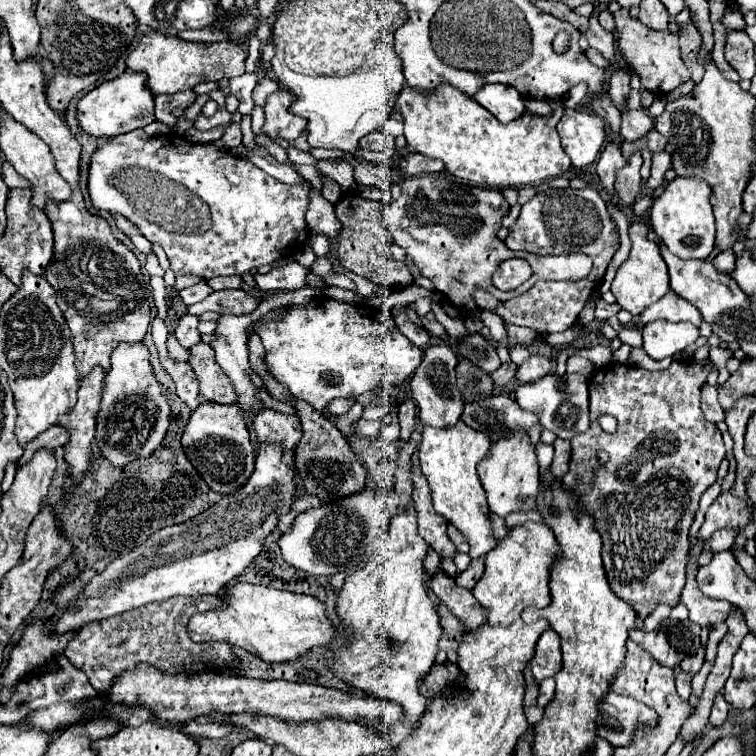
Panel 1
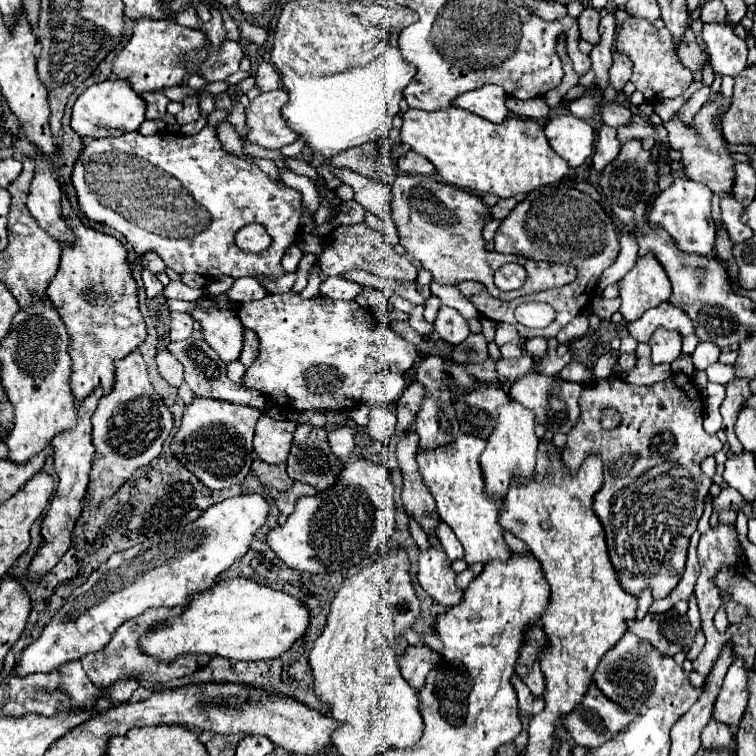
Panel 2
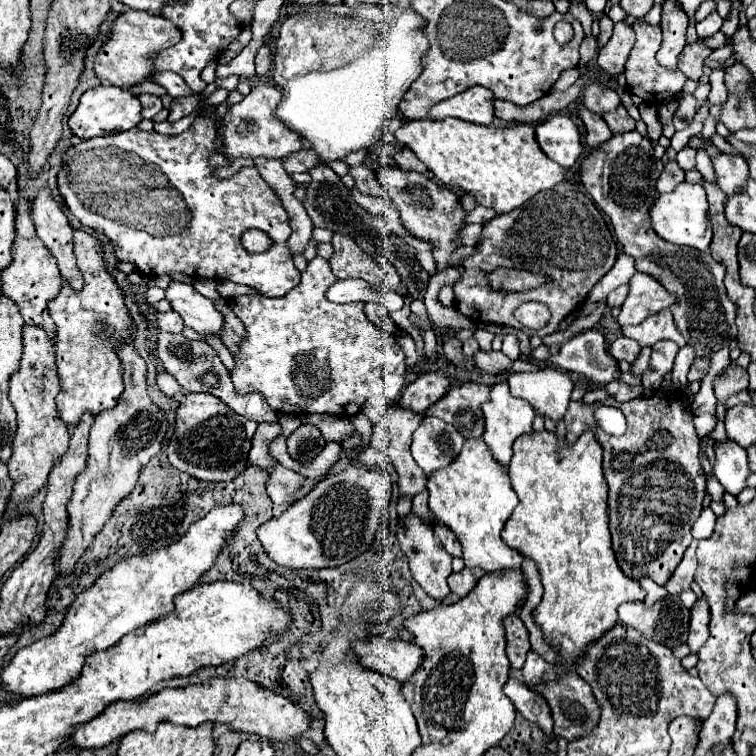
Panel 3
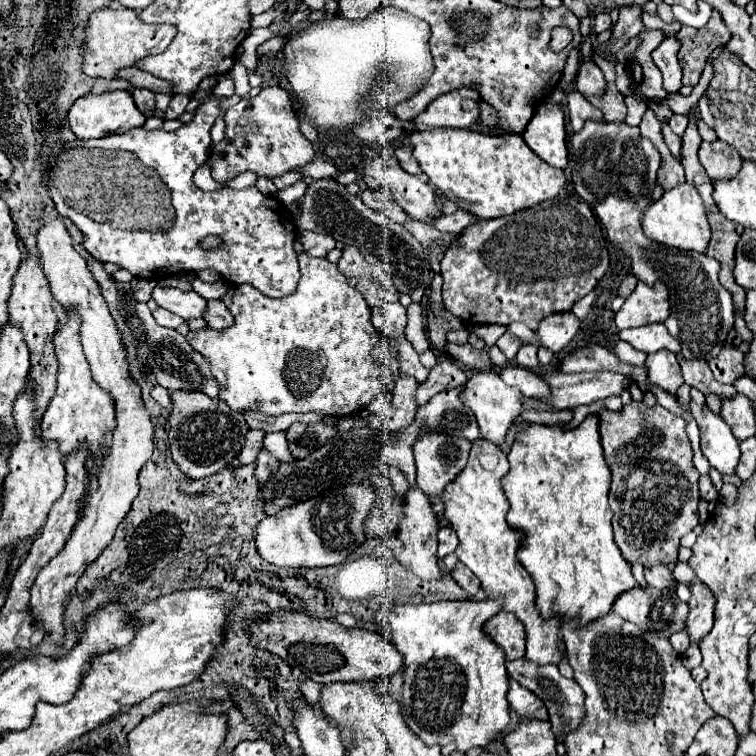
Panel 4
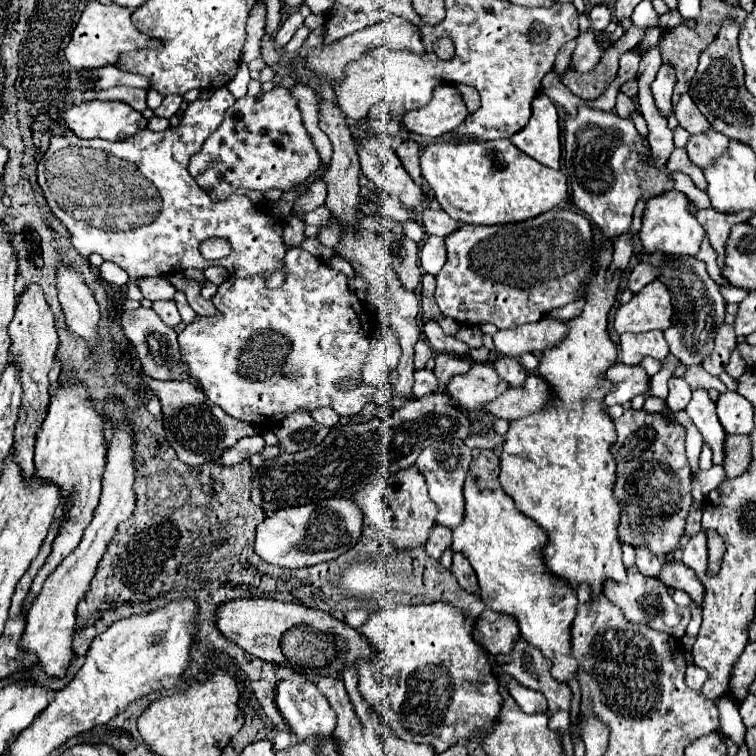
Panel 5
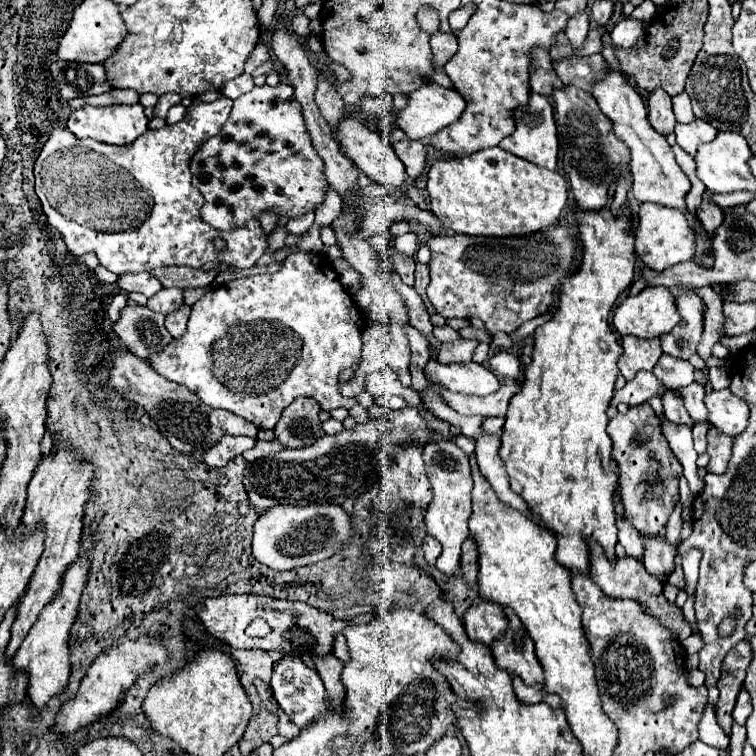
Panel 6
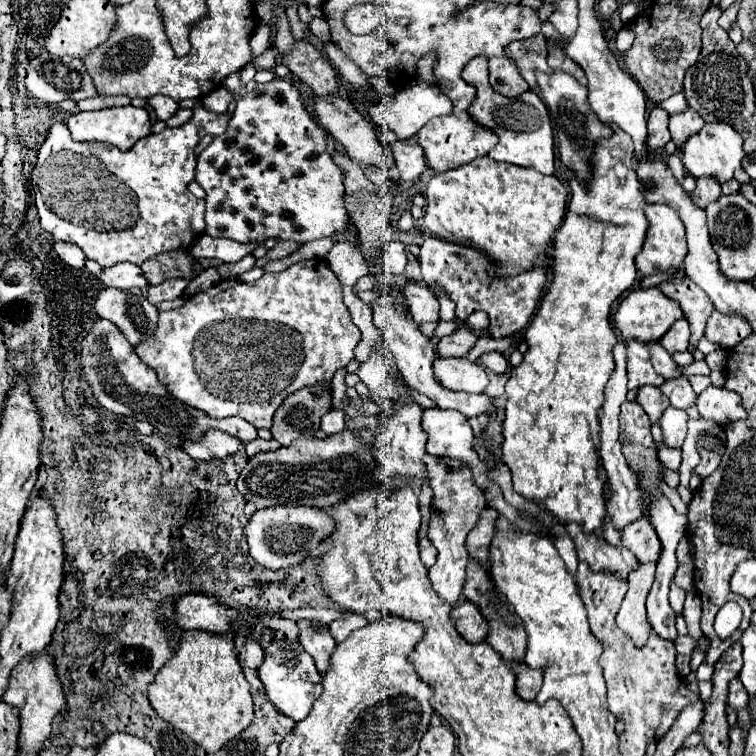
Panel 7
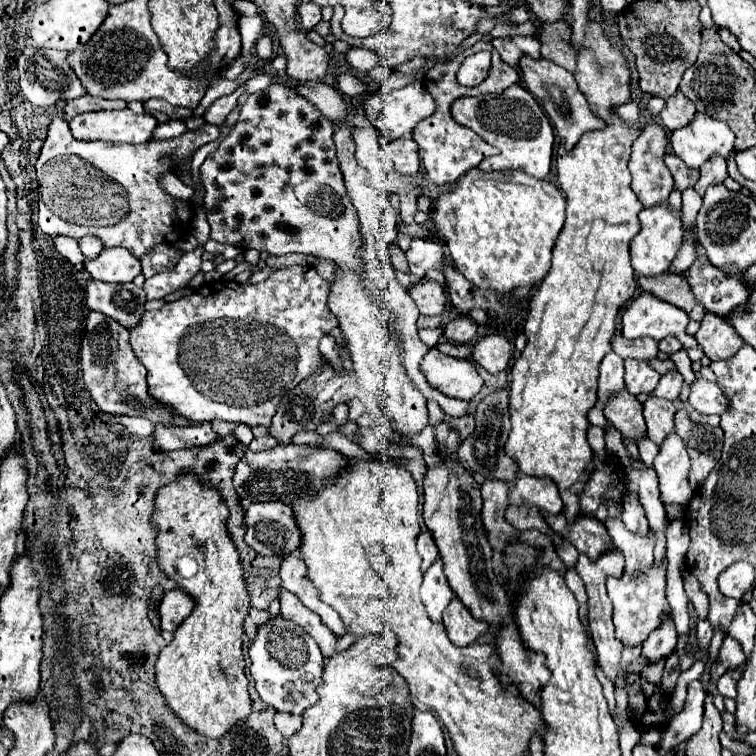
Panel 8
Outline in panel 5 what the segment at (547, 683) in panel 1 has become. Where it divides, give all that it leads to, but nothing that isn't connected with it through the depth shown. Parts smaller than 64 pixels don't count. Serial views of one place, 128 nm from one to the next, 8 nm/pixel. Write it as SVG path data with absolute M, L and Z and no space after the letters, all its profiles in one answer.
M478 448L472 450L472 454L474 454L474 458L470 464L468 480L464 484L466 516L464 516L464 524L460 524L460 528L456 528L456 532L452 534L452 538L454 538L452 550L464 552L464 556L470 560L476 576L478 576L480 598L484 600L486 608L514 616L520 624L520 634L534 648L538 648L544 658L548 658L552 662L550 674L554 676L554 680L568 684L568 680L576 678L576 674L580 672L580 662L572 656L572 636L570 636L570 628L572 628L572 620L576 616L576 604L578 604L576 592L572 586L568 586L568 582L560 580L556 574L552 576L552 572L548 572L548 568L544 566L544 558L540 556L540 552L548 544L548 532L544 528L540 528L532 518L524 516L514 506L514 500L500 486L498 454L492 450L478 450Z

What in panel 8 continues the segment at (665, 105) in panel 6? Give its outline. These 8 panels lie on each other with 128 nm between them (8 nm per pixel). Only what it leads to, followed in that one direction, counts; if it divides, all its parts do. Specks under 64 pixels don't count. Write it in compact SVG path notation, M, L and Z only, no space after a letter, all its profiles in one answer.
M648 124L642 130L640 138L632 144L632 156L630 156L630 162L628 162L628 170L632 174L632 190L638 196L638 200L644 204L644 208L652 208L656 204L666 202L672 188L674 188L672 174L668 172L668 168L664 164L666 144L668 144L666 132L658 124Z

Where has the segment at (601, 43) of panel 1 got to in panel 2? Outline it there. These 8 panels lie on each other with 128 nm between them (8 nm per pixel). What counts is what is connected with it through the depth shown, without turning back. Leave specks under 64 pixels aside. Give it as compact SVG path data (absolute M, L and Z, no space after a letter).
M584 8L582 14L578 16L578 24L580 24L580 32L582 32L582 40L590 42L590 44L598 44L600 42L600 34L598 34L598 10L594 8Z

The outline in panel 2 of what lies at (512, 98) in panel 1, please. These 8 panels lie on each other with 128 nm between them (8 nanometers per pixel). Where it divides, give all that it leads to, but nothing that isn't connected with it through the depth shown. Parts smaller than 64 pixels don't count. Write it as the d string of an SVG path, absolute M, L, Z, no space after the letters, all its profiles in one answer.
M488 84L488 86L482 86L482 88L476 88L472 92L456 96L452 100L452 106L468 110L468 112L472 112L476 116L482 116L488 122L500 124L508 116L508 110L504 106L506 98L508 96L506 96L504 88Z

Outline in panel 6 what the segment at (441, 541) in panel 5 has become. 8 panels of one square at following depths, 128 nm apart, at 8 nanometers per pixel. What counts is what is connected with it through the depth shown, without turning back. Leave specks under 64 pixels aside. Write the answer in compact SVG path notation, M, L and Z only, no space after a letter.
M426 536L422 548L424 548L424 558L426 558L426 562L428 562L430 566L434 566L434 564L436 564L436 558L440 556L440 542L438 542L438 540L432 540L432 536Z

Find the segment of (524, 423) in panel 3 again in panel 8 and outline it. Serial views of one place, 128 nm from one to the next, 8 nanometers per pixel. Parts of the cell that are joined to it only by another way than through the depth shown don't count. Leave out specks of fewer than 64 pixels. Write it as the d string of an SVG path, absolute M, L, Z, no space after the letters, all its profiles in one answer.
M430 348L422 358L420 372L432 388L458 400L470 400L484 384L472 362L446 356L436 348Z

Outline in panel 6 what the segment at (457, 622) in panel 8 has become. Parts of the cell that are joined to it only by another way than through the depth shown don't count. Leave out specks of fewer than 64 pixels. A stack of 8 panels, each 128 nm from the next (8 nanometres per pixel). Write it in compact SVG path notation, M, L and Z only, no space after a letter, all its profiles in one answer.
M480 602L480 604L472 604L464 616L464 630L468 634L468 638L478 640L486 646L492 644L492 640L500 638L504 634L504 628L508 626L508 622L502 616L502 608L494 602Z

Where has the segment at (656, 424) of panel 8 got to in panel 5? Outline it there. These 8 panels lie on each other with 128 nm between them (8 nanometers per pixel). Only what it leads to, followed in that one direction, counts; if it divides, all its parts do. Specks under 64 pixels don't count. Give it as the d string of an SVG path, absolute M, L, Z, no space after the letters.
M616 364L606 372L606 378L616 384L616 392L610 392L606 396L606 406L614 406L614 404L626 404L630 402L634 396L644 394L650 376L646 374L646 370L642 366L636 368L624 368L624 364Z

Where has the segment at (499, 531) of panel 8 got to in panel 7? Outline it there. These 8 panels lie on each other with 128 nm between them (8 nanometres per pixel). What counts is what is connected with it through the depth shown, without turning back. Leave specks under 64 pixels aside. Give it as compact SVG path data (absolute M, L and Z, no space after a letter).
M488 504L480 512L480 518L478 518L476 526L468 532L466 550L468 550L470 556L476 556L476 560L480 560L480 564L488 562L490 544L492 544L492 538L496 534L496 520L498 520L498 512L496 512L496 508L492 508Z

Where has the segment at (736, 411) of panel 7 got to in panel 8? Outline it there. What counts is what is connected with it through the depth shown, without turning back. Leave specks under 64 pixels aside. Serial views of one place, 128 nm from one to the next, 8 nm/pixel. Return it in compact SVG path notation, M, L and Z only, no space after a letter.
M696 376L696 380L690 386L688 404L702 414L724 414L724 408L728 406L728 400L720 392L718 384Z

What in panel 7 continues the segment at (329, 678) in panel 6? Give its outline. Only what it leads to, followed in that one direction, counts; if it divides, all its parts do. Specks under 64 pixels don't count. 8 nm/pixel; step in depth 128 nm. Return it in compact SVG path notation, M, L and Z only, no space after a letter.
M298 620L296 624L300 630L300 642L304 644L304 648L308 648L308 652L316 660L318 672L326 672L330 654L336 646L336 640L330 636L328 626L316 620Z

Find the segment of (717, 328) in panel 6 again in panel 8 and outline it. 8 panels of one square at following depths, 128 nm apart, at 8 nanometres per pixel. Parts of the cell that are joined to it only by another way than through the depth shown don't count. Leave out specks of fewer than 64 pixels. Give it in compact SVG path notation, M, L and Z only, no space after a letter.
M660 274L660 276L638 276L638 284L644 292L682 308L692 320L700 322L704 318L704 308L692 300L692 292L688 292L688 284L684 284L684 276L678 274Z

